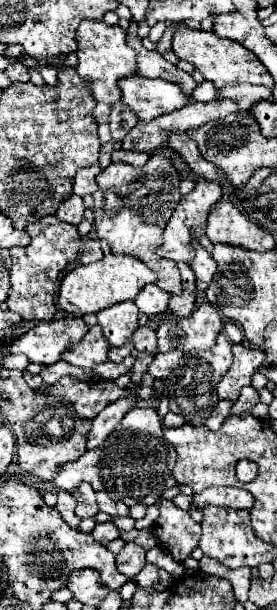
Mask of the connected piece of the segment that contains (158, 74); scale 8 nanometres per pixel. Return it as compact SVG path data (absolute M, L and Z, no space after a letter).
M131 22L129 30L127 30L127 44L131 48L137 50L137 76L143 76L143 78L161 78L161 80L169 80L169 82L175 82L181 86L183 94L191 98L193 90L197 88L197 82L193 80L191 74L187 74L185 70L177 68L175 64L167 62L159 52L151 52L147 48L141 46L141 38L137 36L137 24Z

